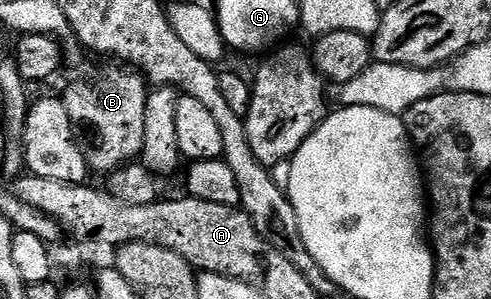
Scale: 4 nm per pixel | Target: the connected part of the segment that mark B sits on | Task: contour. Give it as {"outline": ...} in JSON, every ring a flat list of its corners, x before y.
{"outline":[[125,65,109,66,113,67,101,67,98,71,87,72,82,79,71,80,69,88,63,92,67,113,83,140,85,160,94,172,105,171,104,173,112,173,140,156,144,145,144,114,151,92,145,76,136,70]]}

